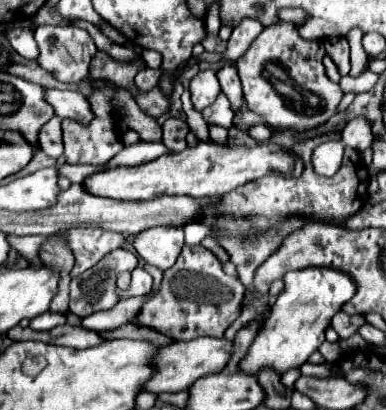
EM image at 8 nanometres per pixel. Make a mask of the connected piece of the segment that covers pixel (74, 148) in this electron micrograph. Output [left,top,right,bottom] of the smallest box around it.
[63,81,123,165]

